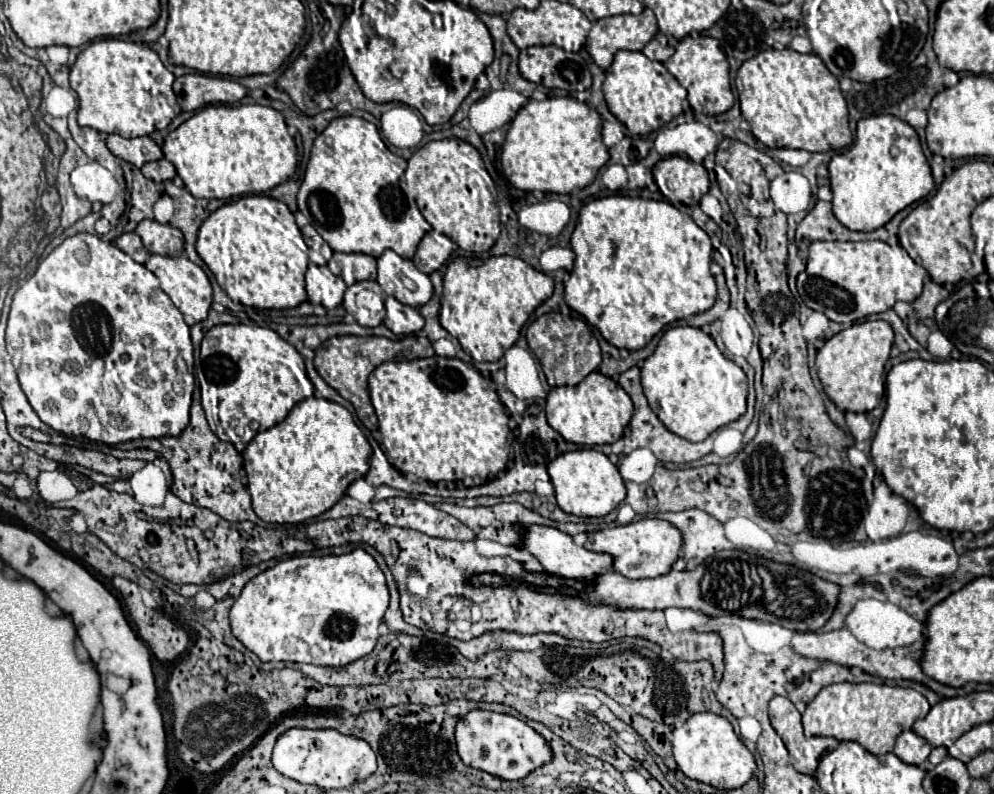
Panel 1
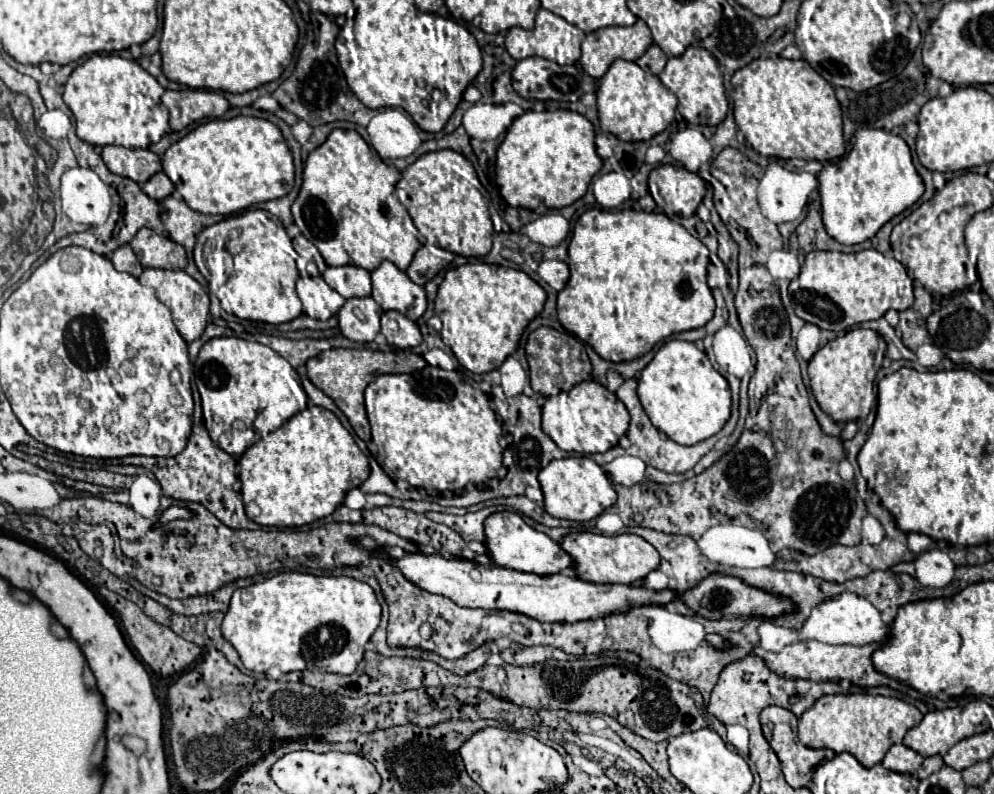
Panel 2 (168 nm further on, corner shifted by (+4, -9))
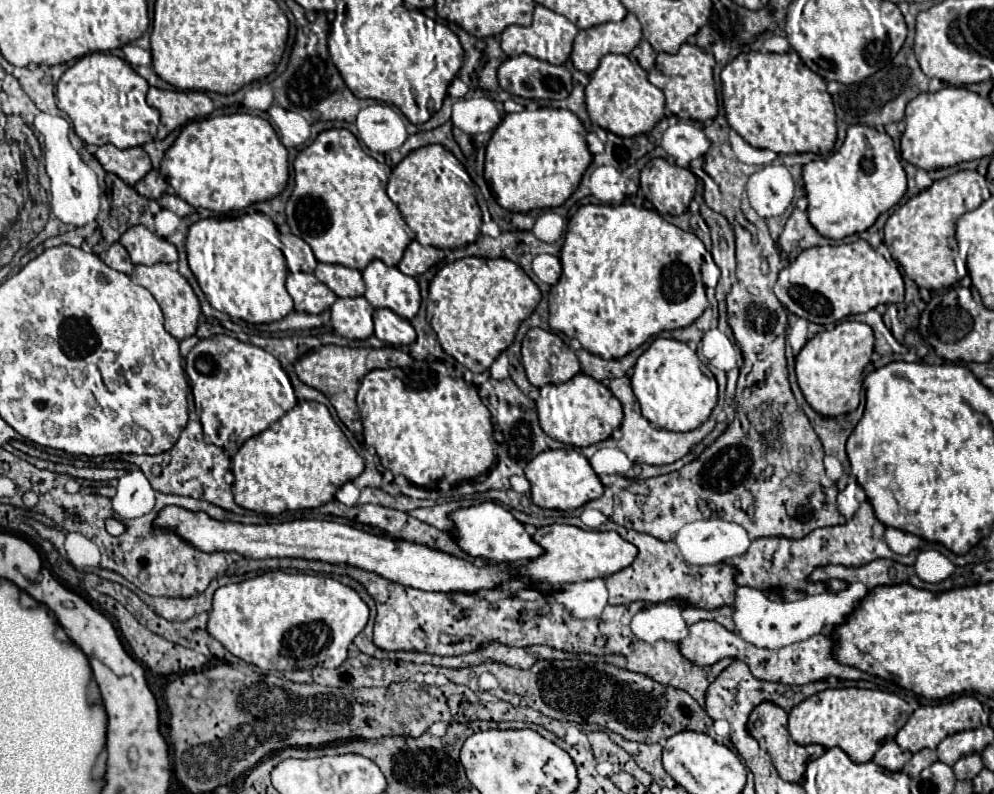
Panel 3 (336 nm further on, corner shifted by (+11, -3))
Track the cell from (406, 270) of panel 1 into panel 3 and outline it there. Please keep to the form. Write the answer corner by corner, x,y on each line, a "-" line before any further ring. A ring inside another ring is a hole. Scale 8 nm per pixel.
373,260
363,270
365,298
373,308
389,308
401,318
413,318
421,306
419,284
415,278
405,276
395,266

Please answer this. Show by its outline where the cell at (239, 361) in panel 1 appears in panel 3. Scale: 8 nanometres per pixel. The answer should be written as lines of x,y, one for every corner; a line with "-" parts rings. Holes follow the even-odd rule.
217,334
195,344
187,354
185,372
191,380
205,436
231,454
235,454
247,438
269,428
297,404
289,376
279,360
263,348
227,334

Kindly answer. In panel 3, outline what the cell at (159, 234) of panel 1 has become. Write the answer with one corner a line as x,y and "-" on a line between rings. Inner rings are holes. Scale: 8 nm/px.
131,226
119,240
135,264
153,266
159,262
177,262
177,248
165,238
155,236
145,226

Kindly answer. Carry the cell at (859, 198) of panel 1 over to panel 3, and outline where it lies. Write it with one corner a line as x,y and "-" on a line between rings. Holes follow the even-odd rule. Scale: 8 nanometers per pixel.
861,124
849,126
843,146
829,158
805,164
803,182
809,200
809,222
819,234
833,240
841,240
855,232
861,234
871,228
877,216
899,204
907,190
907,176
893,138
-
865,160
869,168
865,168

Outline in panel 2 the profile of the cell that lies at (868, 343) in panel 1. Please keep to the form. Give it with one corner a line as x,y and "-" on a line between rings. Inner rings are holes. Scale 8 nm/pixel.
854,328
844,336
830,340
812,356
812,360
808,362
810,388
820,408
824,408
824,412
828,412
832,420
850,422
850,420
864,420
868,416
870,408
876,402
874,380
876,372
882,366
884,352
886,344
878,332

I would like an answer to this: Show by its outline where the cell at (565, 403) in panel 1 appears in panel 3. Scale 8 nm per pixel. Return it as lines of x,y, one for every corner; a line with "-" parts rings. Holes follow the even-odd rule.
579,372
569,382
557,386
543,386
541,396
537,400
537,414
539,424
547,436
575,448
585,448
601,440
607,440
611,432
621,426
623,420
621,402
613,396
613,392
583,372

